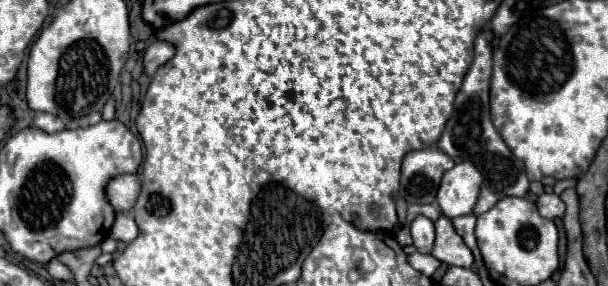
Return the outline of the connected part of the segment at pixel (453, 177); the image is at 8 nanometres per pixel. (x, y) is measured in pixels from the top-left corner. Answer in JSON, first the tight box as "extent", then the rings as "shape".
{"extent":[437,161,481,217],"shape":[[[461,161],[443,175],[437,191],[437,203],[447,217],[469,215],[477,203],[481,171],[471,161]]]}

